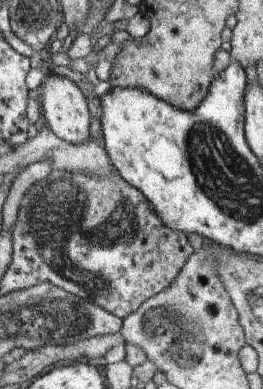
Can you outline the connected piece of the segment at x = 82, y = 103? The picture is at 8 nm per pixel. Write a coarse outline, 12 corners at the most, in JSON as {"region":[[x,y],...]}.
{"region":[[48,74],[40,89],[46,127],[88,141],[90,109],[77,79]]}

